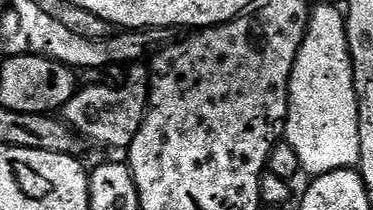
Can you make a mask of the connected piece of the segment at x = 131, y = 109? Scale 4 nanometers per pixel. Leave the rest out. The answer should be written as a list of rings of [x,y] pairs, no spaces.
[[[133,65],[128,68],[127,81],[120,85],[110,85],[102,81],[98,87],[82,86],[70,103],[63,108],[63,119],[81,137],[90,139],[101,147],[121,147],[127,149],[135,141],[135,133],[145,120],[145,111],[149,107],[149,73],[145,65]]]

